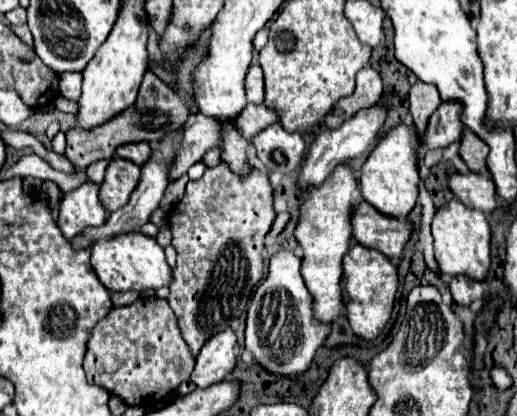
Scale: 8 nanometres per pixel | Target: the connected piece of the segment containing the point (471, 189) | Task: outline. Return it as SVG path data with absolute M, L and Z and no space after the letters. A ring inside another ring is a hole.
M484 173L452 175L450 189L470 209L478 209L484 213L492 213L496 209L496 187Z

